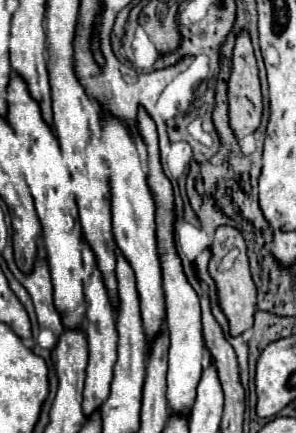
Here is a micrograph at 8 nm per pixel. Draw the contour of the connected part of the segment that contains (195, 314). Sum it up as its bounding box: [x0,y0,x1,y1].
[135,108,203,416]

